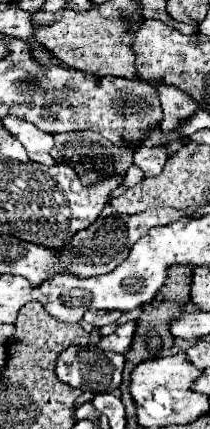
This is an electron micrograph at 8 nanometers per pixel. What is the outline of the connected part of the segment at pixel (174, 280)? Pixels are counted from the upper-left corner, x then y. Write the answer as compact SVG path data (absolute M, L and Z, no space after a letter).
M172 265L172 269L168 269L164 289L160 289L160 293L156 293L156 297L148 305L142 307L142 315L136 321L136 333L134 333L132 347L126 353L126 367L124 367L122 385L130 383L130 373L138 363L152 359L154 355L158 355L158 351L172 349L174 337L170 333L170 321L174 317L178 317L182 313L182 307L190 301L190 285L192 285L192 269L188 269L188 265Z

